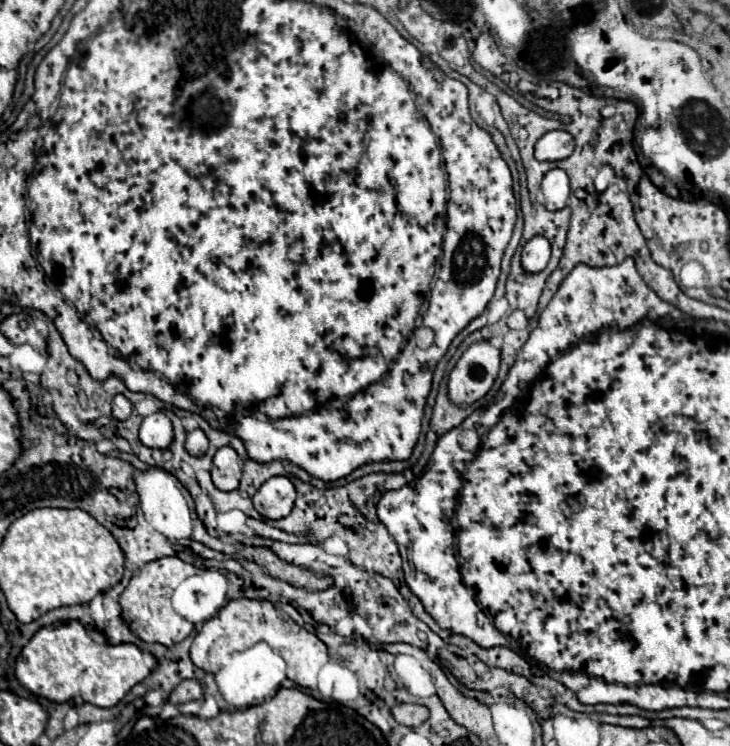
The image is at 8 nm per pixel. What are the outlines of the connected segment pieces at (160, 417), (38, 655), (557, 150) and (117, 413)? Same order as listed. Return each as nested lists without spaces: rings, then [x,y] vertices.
[[[163,412],[145,416],[143,424],[139,428],[139,440],[147,448],[167,448],[173,442],[171,420]]]
[[[69,620],[45,626],[33,634],[15,660],[15,676],[25,690],[51,702],[61,704],[81,696],[93,706],[111,708],[135,684],[145,680],[155,664],[155,656],[139,650],[135,644],[95,644],[77,620]]]
[[[553,130],[547,132],[539,138],[535,144],[535,158],[537,160],[547,160],[547,162],[557,162],[563,158],[569,158],[575,150],[575,140],[569,132],[565,130]]]
[[[117,394],[113,398],[113,418],[115,420],[127,420],[131,416],[131,412],[133,412],[131,402],[123,394]]]

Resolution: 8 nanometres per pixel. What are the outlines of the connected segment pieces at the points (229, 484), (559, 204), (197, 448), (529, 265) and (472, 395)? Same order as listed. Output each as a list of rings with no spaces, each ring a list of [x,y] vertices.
[[[229,446],[219,448],[217,454],[213,456],[213,484],[223,490],[223,492],[231,492],[235,488],[239,488],[239,480],[241,480],[241,470],[243,470],[243,462],[237,456],[237,452]]]
[[[553,168],[543,176],[543,198],[545,198],[545,208],[547,210],[561,210],[569,204],[569,178],[561,168]]]
[[[197,428],[197,430],[189,432],[189,434],[187,434],[185,448],[187,448],[187,452],[189,452],[191,456],[203,456],[203,454],[207,452],[207,448],[209,448],[209,440],[205,438],[203,430]]]
[[[535,236],[521,250],[521,266],[529,274],[541,272],[547,266],[549,256],[551,256],[551,246],[549,246],[547,238]]]
[[[475,342],[459,358],[449,374],[447,396],[457,406],[481,400],[493,386],[499,372],[501,352],[493,342]]]

